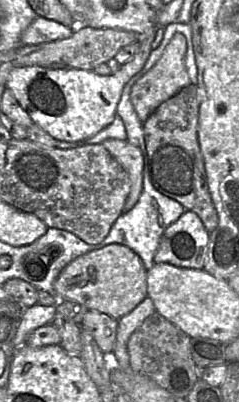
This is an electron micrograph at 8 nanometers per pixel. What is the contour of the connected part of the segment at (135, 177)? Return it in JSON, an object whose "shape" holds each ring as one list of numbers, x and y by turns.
{"shape":[[107,139,102,145,127,172,131,188,123,213,130,211,138,202,143,190,144,156,139,147,128,140]]}

